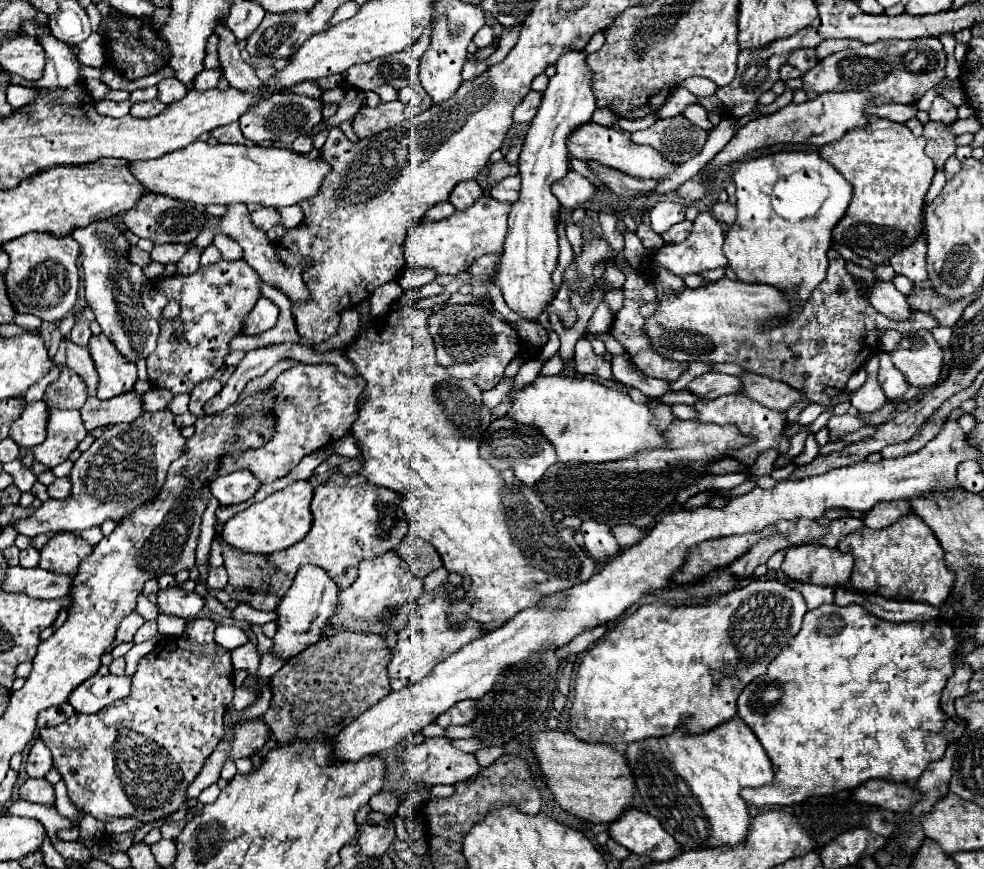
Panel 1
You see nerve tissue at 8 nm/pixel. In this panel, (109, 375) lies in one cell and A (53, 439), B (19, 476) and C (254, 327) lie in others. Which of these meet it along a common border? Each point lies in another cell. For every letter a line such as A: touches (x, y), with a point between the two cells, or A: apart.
A: apart
B: apart
C: apart

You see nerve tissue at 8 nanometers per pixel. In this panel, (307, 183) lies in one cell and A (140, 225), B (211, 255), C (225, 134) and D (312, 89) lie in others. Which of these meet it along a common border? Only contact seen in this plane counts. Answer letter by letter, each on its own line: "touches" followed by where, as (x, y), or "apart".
A: touches (171, 198)
B: apart
C: touches (237, 143)
D: apart

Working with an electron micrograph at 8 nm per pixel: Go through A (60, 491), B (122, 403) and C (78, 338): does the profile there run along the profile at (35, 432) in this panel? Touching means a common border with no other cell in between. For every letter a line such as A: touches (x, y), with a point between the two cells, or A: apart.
A: apart
B: apart
C: apart

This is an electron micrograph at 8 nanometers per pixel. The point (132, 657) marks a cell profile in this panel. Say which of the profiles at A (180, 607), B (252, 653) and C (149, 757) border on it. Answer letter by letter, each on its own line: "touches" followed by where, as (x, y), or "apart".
A: apart
B: apart
C: touches (146, 655)

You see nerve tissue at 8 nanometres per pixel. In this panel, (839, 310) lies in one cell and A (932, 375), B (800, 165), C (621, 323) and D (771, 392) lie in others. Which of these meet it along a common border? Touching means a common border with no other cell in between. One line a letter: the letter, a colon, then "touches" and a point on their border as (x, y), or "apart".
A: touches (917, 331)
B: touches (787, 291)
C: touches (656, 349)
D: touches (780, 381)

